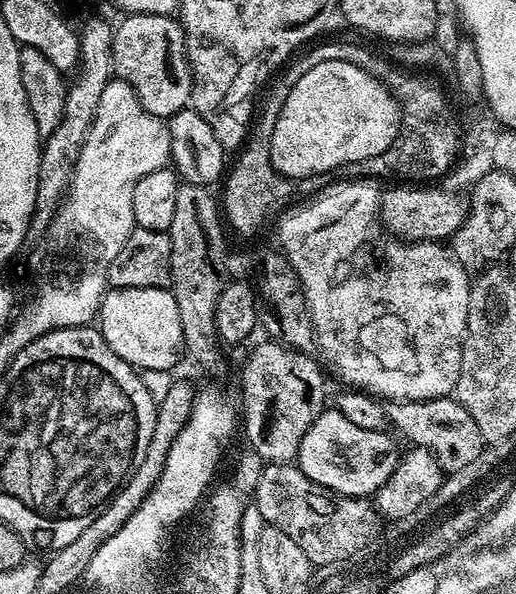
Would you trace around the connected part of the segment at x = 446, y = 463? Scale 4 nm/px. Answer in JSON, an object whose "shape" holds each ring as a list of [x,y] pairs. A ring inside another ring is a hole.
{"shape":[[[453,397],[432,398],[430,401],[392,400],[385,405],[385,417],[410,440],[409,443],[425,446],[438,460],[440,470],[447,475],[469,465],[486,446],[478,424]]]}

